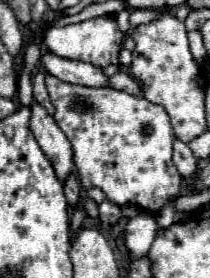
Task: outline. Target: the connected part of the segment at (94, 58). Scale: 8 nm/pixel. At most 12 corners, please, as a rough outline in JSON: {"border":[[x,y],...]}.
{"border":[[115,18],[49,27],[51,53],[119,65],[123,33]]}

